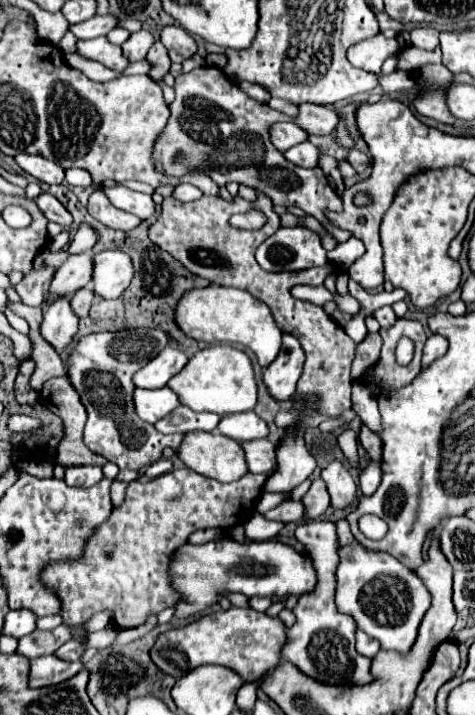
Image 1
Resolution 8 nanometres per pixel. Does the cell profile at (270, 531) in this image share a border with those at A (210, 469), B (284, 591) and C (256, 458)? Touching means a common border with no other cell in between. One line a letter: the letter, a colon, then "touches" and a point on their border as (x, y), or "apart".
A: apart
B: touches (261, 540)
C: apart

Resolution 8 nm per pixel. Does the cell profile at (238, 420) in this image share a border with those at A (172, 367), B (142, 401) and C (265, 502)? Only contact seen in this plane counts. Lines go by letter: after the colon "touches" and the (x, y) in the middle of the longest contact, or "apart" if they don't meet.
A: apart
B: apart
C: apart

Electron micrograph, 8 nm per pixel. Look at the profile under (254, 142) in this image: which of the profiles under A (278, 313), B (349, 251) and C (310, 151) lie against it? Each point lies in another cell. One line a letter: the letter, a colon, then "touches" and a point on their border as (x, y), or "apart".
A: touches (268, 197)
B: touches (345, 241)
C: touches (287, 159)

